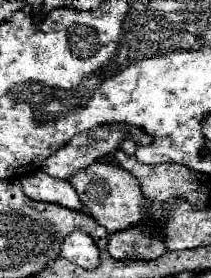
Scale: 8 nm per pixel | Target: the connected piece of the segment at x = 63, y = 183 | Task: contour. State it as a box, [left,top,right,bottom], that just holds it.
[21,172,83,210]

